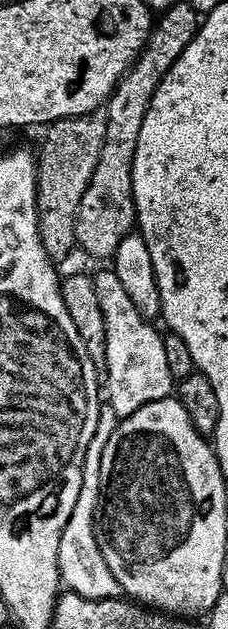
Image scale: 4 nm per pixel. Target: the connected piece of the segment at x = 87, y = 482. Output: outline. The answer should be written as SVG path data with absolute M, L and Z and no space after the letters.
M103 402L99 410L99 421L91 442L87 446L84 456L82 487L79 488L79 497L75 500L75 507L71 510L65 527L58 533L57 567L60 569L62 585L70 592L83 596L85 599L121 598L123 591L121 585L115 580L114 574L103 560L99 550L98 541L95 540L94 522L99 504L100 493L99 476L102 468L103 450L111 438L111 432L117 423L114 409L108 402Z

